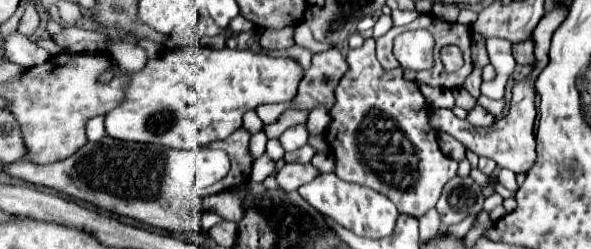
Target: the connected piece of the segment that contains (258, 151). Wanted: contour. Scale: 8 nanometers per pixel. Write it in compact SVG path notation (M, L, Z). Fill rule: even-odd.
M260 131L250 139L250 155L252 159L258 159L264 155L264 151L266 151L266 135Z

